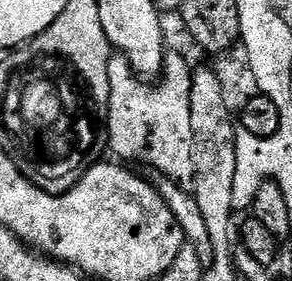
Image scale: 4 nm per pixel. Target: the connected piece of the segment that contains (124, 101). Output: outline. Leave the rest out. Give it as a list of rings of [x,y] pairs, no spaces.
[[[168,51],[163,62],[161,75],[157,80],[159,84],[153,84],[157,82],[148,82],[146,79],[136,76],[134,69],[131,68],[131,63],[129,63],[129,61],[127,61],[121,54],[112,55],[111,61],[109,62],[109,106],[107,107],[107,142],[109,145],[110,155],[115,155],[112,157],[118,158],[123,162],[131,162],[127,160],[140,160],[141,163],[148,164],[151,168],[156,168],[156,170],[160,172],[158,174],[160,177],[174,180],[177,184],[187,186],[194,181],[195,167],[193,166],[193,126],[191,125],[191,119],[189,118],[189,98],[191,97],[192,71],[192,65],[187,65],[185,57],[178,56],[177,53]]]

